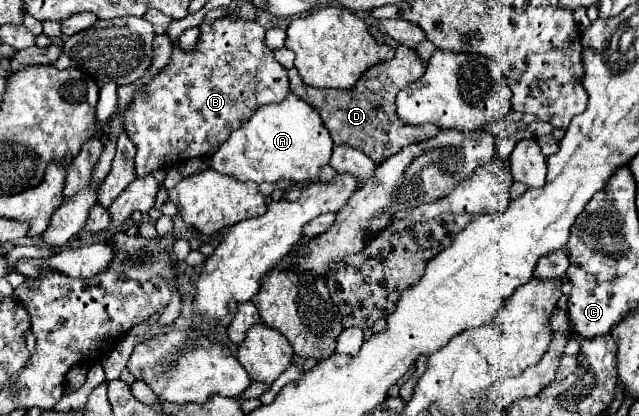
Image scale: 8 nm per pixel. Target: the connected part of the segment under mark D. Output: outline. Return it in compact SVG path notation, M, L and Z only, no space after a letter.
M399 45L395 49L395 57L391 61L371 67L361 77L361 81L357 83L355 89L309 87L303 83L303 79L297 75L295 69L289 69L289 81L291 81L291 91L299 99L303 99L305 103L315 107L323 125L329 129L329 135L335 145L347 143L347 145L363 151L375 163L381 163L387 157L401 151L403 147L407 147L411 143L419 143L421 139L435 137L435 133L437 133L437 127L433 127L431 123L425 123L425 125L401 123L401 119L397 117L397 111L395 111L397 93L403 87L407 87L409 83L421 79L423 73L425 73L425 63L421 63L417 53L405 45Z

